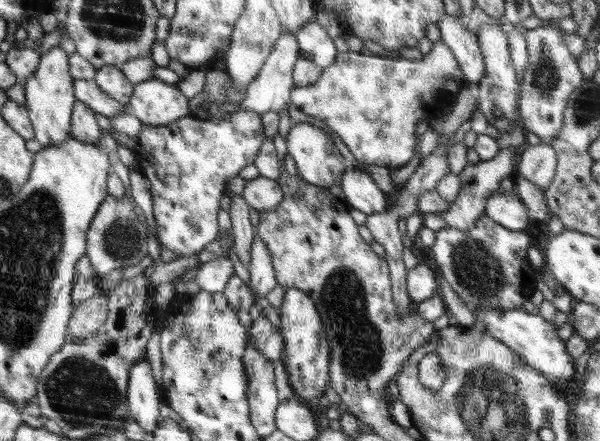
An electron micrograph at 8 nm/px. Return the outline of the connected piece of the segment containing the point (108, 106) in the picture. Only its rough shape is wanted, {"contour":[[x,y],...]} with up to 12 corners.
{"contour":[[93,78],[74,79],[74,96],[105,117],[130,113]]}

